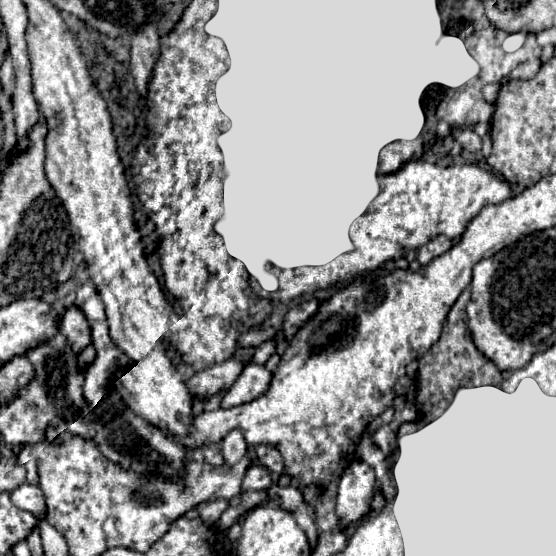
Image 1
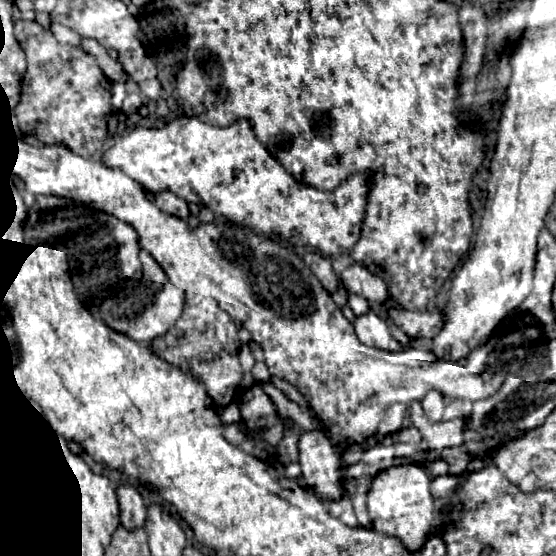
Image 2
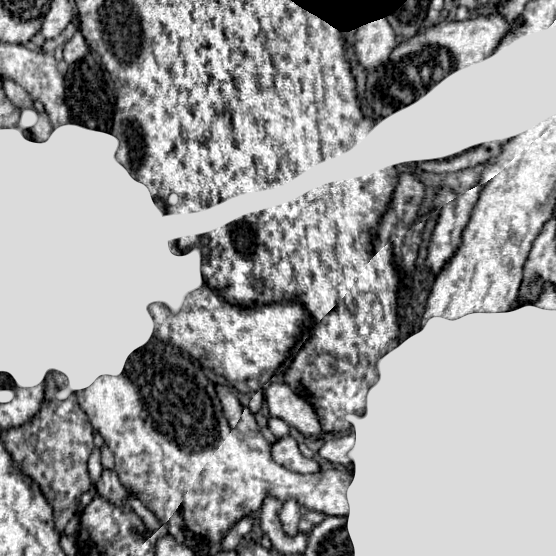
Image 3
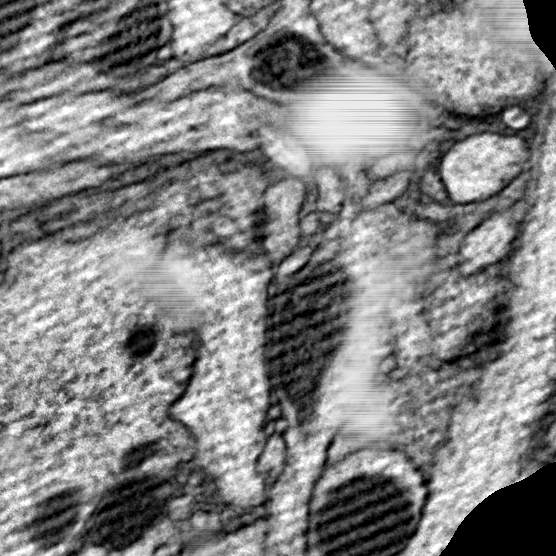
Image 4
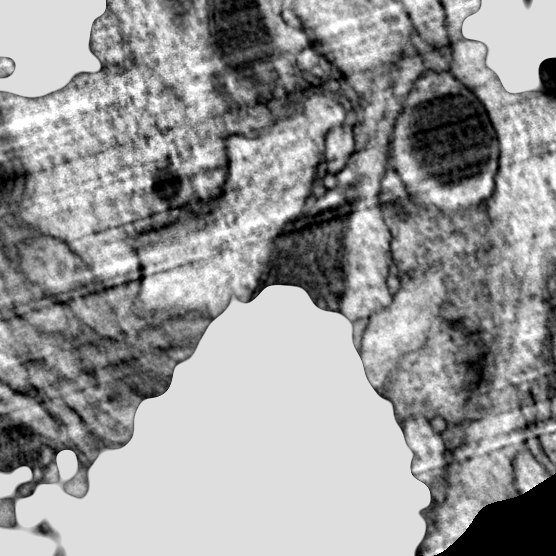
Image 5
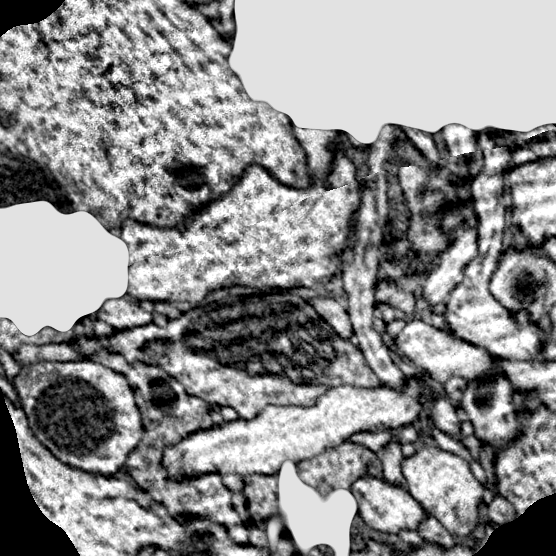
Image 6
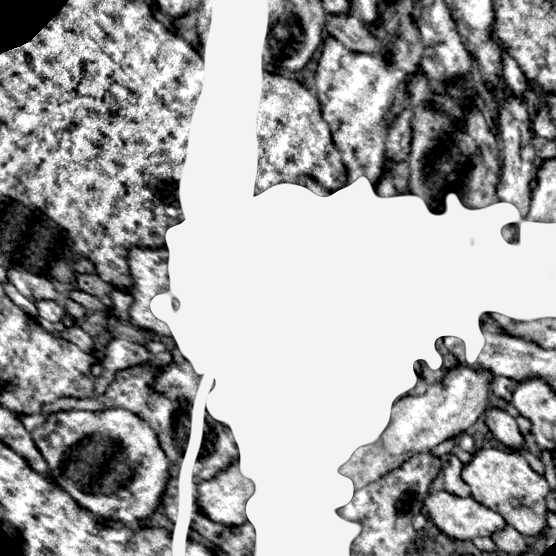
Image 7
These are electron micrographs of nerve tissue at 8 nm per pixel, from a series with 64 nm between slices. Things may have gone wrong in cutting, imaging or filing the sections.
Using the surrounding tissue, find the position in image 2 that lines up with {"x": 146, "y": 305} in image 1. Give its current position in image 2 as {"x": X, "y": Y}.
{"x": 490, "y": 263}

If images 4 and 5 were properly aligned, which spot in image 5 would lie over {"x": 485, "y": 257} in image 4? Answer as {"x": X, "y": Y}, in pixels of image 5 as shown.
{"x": 427, "y": 428}

